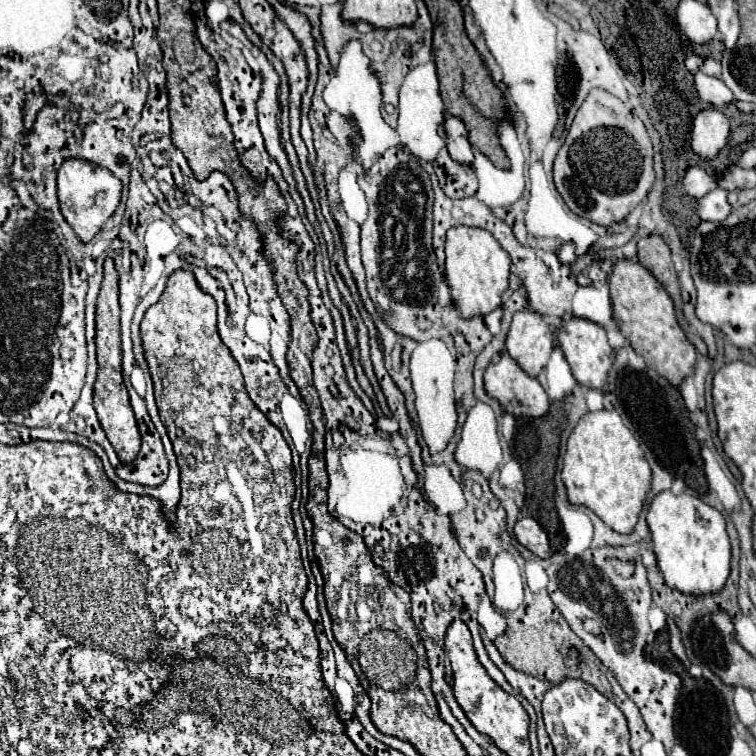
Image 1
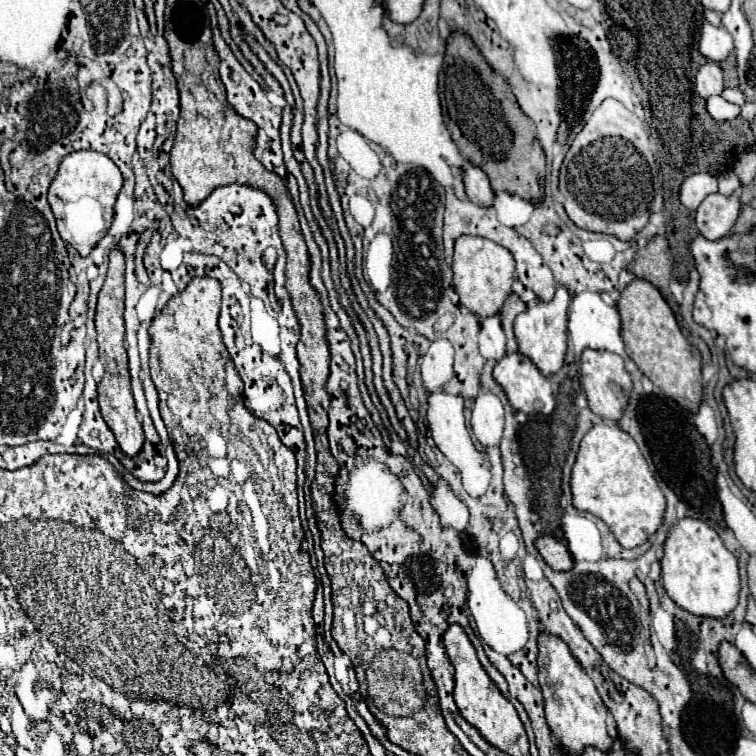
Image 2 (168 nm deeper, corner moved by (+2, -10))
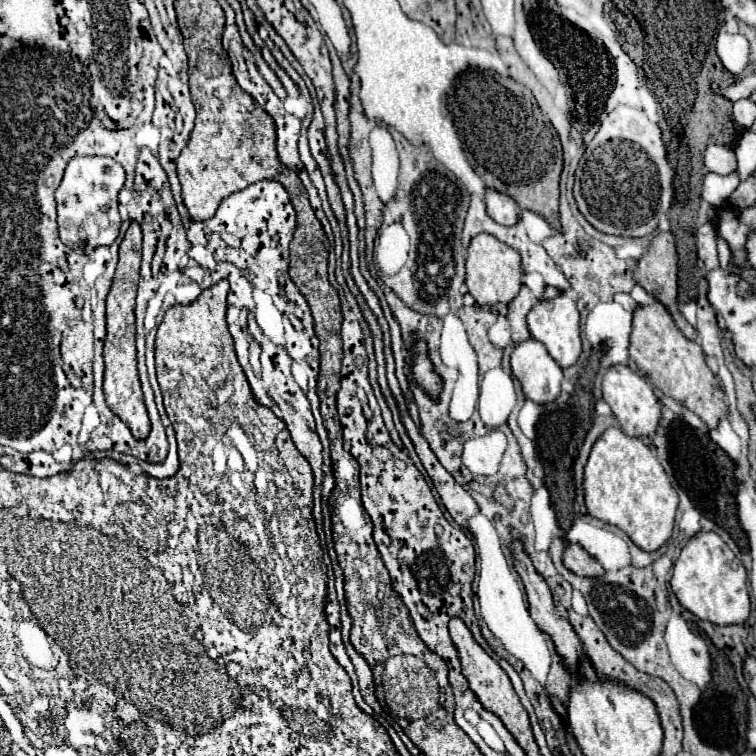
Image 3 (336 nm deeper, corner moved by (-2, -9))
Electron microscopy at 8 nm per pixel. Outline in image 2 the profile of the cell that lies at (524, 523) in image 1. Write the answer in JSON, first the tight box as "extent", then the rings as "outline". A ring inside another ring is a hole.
{"extent":[535,535,571,571],"outline":[[[539,535],[535,539],[535,547],[539,551],[539,555],[545,559],[545,563],[555,569],[555,571],[567,571],[571,569],[571,557],[569,557],[569,551],[559,543],[555,541],[553,537],[549,535]]]}

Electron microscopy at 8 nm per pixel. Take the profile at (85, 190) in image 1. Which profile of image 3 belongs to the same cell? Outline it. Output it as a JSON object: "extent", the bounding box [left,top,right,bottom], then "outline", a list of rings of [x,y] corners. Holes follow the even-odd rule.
{"extent":[55,156,125,254],"outline":[[[85,156],[71,158],[61,186],[55,192],[57,224],[61,242],[79,254],[91,254],[97,246],[111,246],[119,234],[121,216],[117,210],[117,194],[123,188],[125,170],[113,158]]]}

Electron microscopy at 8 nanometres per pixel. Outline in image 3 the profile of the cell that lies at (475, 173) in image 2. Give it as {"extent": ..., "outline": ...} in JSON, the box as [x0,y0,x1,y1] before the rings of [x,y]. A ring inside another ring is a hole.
{"extent":[485,190,519,226],"outline":[[[487,190],[485,194],[485,204],[487,204],[487,214],[503,224],[503,226],[515,226],[519,222],[519,206],[511,196],[499,194],[497,190]]]}

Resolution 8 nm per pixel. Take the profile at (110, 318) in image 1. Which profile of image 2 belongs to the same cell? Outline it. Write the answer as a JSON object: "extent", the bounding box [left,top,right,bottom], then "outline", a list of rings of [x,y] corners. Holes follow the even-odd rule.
{"extent":[95,249,143,457],"outline":[[[113,249],[109,253],[109,271],[105,277],[105,285],[97,299],[97,313],[95,313],[95,329],[97,329],[97,343],[99,343],[99,359],[105,365],[105,377],[97,385],[99,393],[99,407],[101,415],[107,423],[107,427],[113,431],[115,441],[119,443],[123,455],[137,457],[137,453],[143,447],[143,429],[137,421],[135,401],[131,395],[131,383],[129,383],[129,369],[127,369],[127,353],[123,349],[123,291],[125,291],[125,279],[123,279],[123,255],[119,249]]]}

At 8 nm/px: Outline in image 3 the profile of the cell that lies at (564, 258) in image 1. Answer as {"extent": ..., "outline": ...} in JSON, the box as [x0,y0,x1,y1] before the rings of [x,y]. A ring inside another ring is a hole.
{"extent":[527,294,581,368],"outline":[[[559,294],[553,300],[541,300],[527,316],[527,324],[529,324],[529,332],[535,340],[543,342],[547,346],[547,352],[551,354],[551,358],[555,358],[555,362],[561,368],[573,366],[581,354],[581,326],[579,326],[579,310],[575,306],[575,302],[567,296],[567,294]]]}

